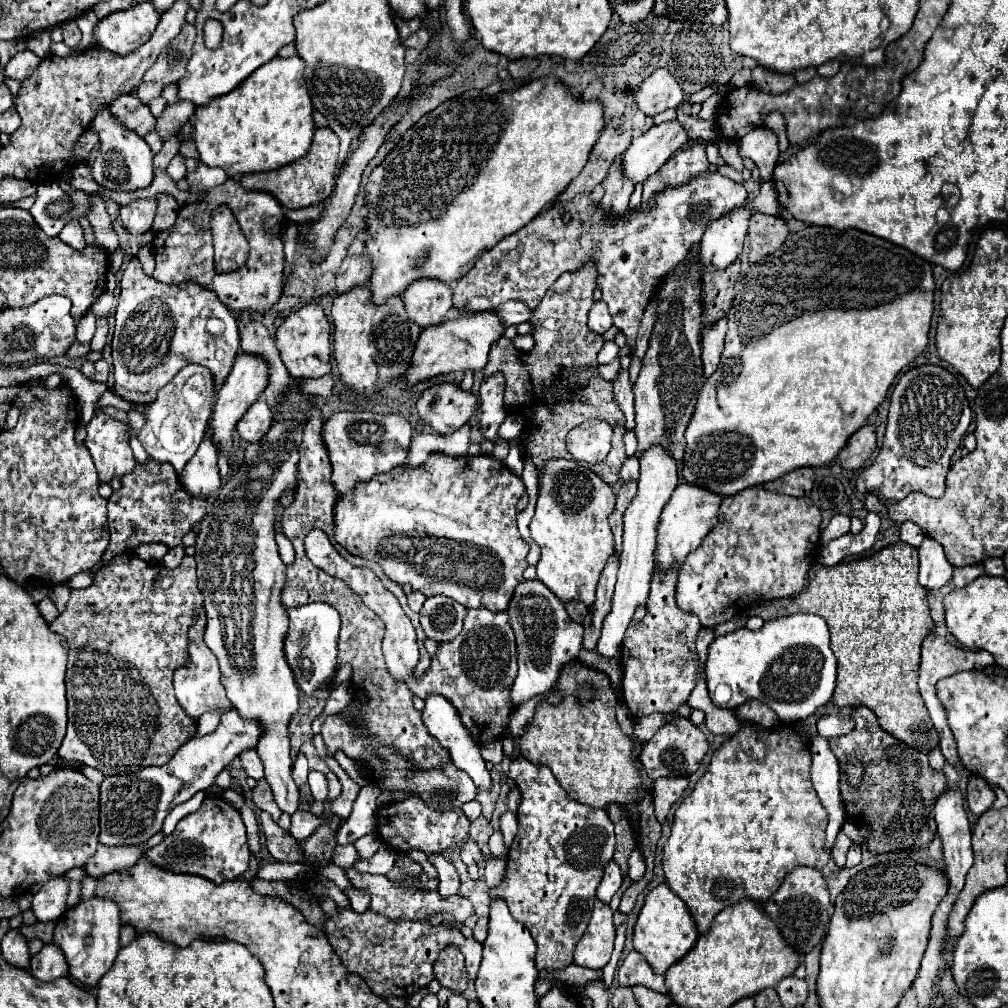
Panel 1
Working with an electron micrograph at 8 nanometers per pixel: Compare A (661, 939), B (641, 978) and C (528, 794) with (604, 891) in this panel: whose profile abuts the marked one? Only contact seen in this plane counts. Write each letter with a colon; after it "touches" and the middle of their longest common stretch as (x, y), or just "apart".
A: apart
B: apart
C: touches (601, 878)

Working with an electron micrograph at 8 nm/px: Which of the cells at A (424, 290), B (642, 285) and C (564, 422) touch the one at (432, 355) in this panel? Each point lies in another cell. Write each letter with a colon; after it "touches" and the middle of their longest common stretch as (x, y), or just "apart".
A: touches (432, 325)
B: touches (480, 311)
C: touches (489, 351)

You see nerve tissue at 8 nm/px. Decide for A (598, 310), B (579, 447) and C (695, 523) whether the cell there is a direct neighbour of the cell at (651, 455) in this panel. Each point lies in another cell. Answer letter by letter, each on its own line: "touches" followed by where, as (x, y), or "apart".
A: apart
B: apart
C: touches (657, 525)

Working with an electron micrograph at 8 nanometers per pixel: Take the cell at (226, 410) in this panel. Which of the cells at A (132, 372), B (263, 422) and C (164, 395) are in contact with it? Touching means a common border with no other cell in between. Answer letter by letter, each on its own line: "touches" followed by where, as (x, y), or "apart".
A: touches (230, 370)
B: touches (244, 413)
C: touches (212, 409)

